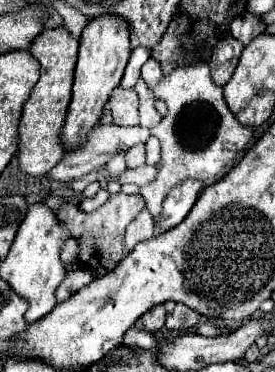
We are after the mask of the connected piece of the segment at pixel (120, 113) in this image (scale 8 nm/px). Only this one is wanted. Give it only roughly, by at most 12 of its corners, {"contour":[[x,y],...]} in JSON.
{"contour":[[117,87],[109,109],[115,125],[139,125],[139,97],[133,87]]}

